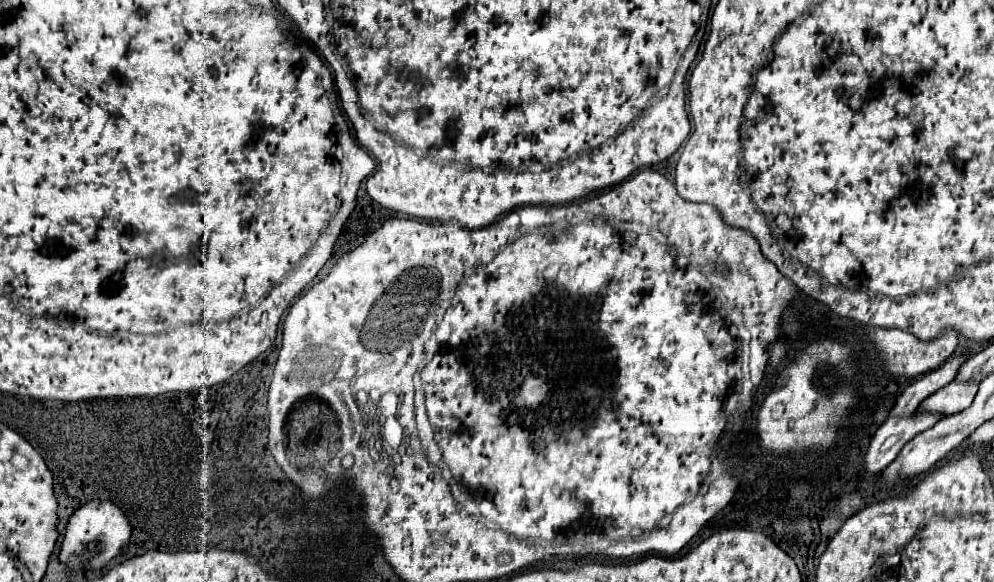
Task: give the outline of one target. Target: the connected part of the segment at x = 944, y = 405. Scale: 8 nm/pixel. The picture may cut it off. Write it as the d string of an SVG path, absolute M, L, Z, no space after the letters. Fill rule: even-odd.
M952 381L950 385L938 389L932 393L926 401L922 401L922 411L940 411L944 415L954 415L958 411L964 411L978 393L978 381Z

